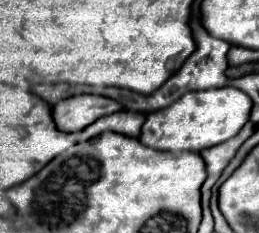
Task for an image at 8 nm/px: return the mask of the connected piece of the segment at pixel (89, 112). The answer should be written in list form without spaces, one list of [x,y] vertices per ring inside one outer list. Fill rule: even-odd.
[[[74,95],[54,105],[54,121],[60,131],[72,133],[72,131],[82,131],[96,119],[104,115],[112,115],[122,109],[124,107],[116,99],[110,99],[110,97]]]

